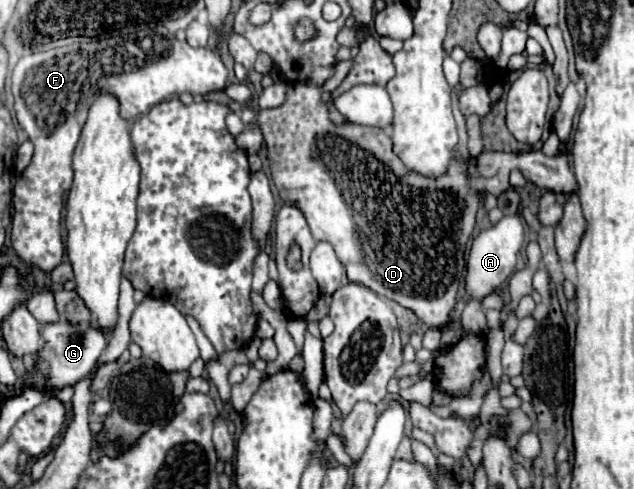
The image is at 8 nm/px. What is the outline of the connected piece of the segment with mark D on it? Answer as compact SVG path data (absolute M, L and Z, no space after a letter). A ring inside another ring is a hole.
M346 59L346 61L340 61L338 67L336 67L336 73L332 79L328 79L328 83L318 89L318 87L308 87L308 85L302 85L302 83L296 83L296 85L288 85L288 99L282 107L276 107L276 109L264 109L260 111L256 123L258 127L262 129L262 135L264 135L264 141L266 141L266 147L268 147L268 159L270 159L270 171L272 171L272 181L282 197L282 201L298 207L302 211L302 215L306 217L308 221L308 227L312 231L312 237L316 241L328 241L332 243L332 247L336 249L338 253L338 259L344 263L346 267L346 273L348 273L348 279L354 281L354 283L362 283L366 287L370 287L372 291L400 303L402 307L408 307L412 309L424 323L432 325L432 327L440 327L448 321L448 315L458 299L458 291L460 291L460 279L462 279L462 273L464 273L464 267L466 267L466 261L464 261L464 249L466 249L466 241L474 229L474 217L476 217L476 209L480 207L480 199L478 199L478 191L488 191L492 195L502 195L508 191L508 175L512 169L520 169L524 173L526 179L530 179L532 183L536 183L538 187L542 189L548 189L548 191L556 191L560 195L568 195L574 191L574 173L570 169L570 163L568 163L568 155L560 155L560 157L546 157L542 151L530 151L530 153L482 153L478 157L478 167L472 165L470 161L464 165L462 161L452 161L452 167L448 169L448 175L442 175L440 179L428 179L424 175L416 175L412 171L408 171L404 167L404 163L400 163L400 159L392 153L392 141L388 137L388 133L382 133L384 129L378 129L378 127L362 127L362 125L352 125L352 123L342 123L342 125L336 125L332 119L330 119L330 113L328 113L328 107L322 105L320 97L324 91L332 91L336 89L344 77L352 71L352 65L354 65L354 59ZM464 173L470 173L470 177L466 179Z

